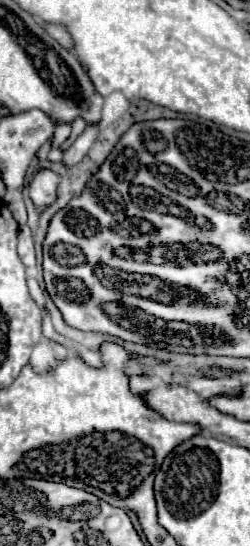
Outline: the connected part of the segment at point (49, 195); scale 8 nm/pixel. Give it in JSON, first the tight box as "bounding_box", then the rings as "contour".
{"bounding_box":[27,168,59,208],"contour":[[[37,168],[35,170],[35,176],[33,176],[27,192],[29,192],[29,198],[33,200],[33,204],[37,208],[43,208],[55,200],[57,182],[59,182],[59,176],[53,170],[49,170],[49,168]]]}

